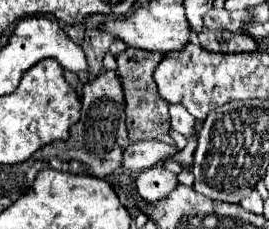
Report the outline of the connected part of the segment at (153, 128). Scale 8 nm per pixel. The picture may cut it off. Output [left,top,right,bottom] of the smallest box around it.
[116,48,174,144]

